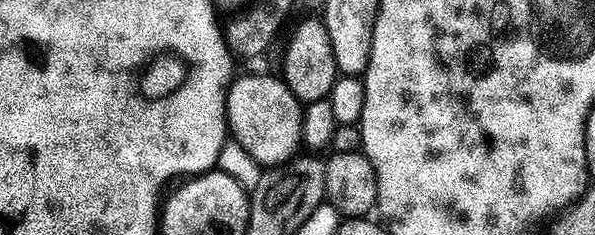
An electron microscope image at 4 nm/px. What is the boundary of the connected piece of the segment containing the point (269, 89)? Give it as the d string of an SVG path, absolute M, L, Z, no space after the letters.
M244 74L233 77L226 99L226 126L231 137L261 167L278 166L301 149L302 103L290 92L283 77L272 74Z

